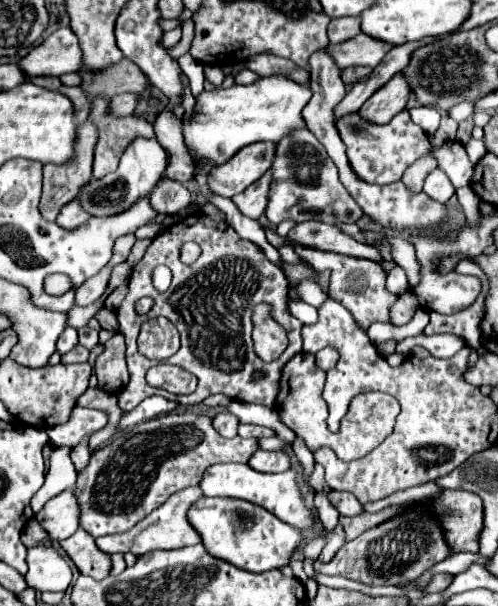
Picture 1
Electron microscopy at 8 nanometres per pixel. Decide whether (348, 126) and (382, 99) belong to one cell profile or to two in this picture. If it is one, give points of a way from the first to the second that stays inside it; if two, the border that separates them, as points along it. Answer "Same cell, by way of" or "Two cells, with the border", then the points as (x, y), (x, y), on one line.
Two cells, with the border (358, 112), (364, 121), (372, 122), (376, 125), (385, 125), (398, 113), (406, 110)

